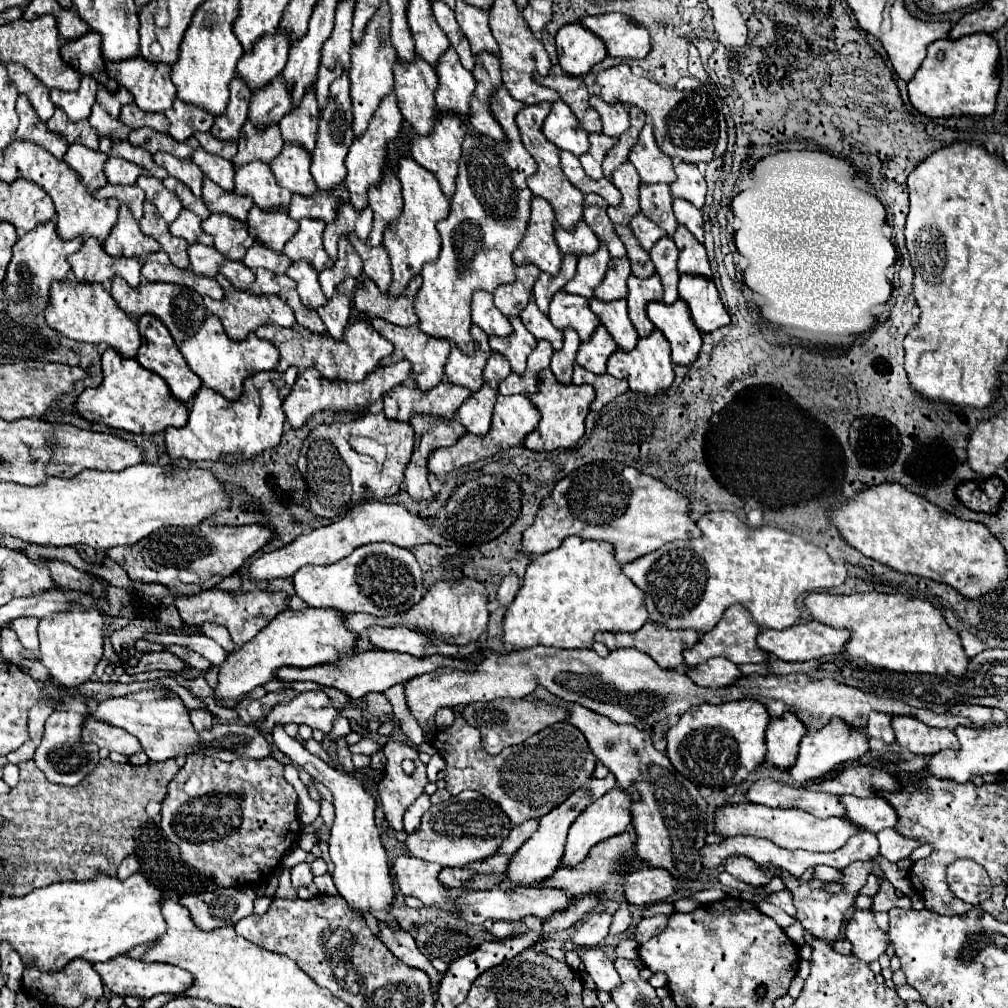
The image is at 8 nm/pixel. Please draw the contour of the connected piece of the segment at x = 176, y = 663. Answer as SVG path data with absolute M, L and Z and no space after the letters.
M168 650L148 652L148 654L142 654L142 658L136 666L126 668L126 674L134 676L134 674L140 674L140 672L150 672L150 670L164 670L164 672L174 672L176 674L176 672L188 670L188 664Z

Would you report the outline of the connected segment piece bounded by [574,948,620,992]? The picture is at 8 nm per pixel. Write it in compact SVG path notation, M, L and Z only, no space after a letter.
M574 948L574 952L584 962L586 972L592 976L598 990L610 992L620 984L614 962L608 958L608 954L602 948Z

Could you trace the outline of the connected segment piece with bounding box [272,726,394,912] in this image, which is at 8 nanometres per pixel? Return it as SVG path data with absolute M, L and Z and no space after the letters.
M276 726L272 732L272 740L280 752L284 752L292 764L298 764L304 768L312 778L322 782L332 792L332 804L334 804L334 824L332 824L332 836L330 836L330 858L336 866L332 878L340 892L340 896L354 908L368 912L372 910L388 910L394 900L394 882L390 876L390 866L386 858L386 850L380 842L380 832L374 824L374 810L376 810L376 798L366 788L362 778L356 778L352 774L340 772L336 768L330 768L324 760L318 756L312 756L300 742L290 738L282 726Z

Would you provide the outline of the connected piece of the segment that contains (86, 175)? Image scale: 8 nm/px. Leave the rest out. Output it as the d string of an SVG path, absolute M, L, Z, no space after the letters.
M80 144L68 146L68 152L64 154L64 162L80 174L82 182L86 184L86 188L90 192L98 190L100 186L104 186L108 182L104 176L104 162L106 160L108 160L108 154L90 150Z

